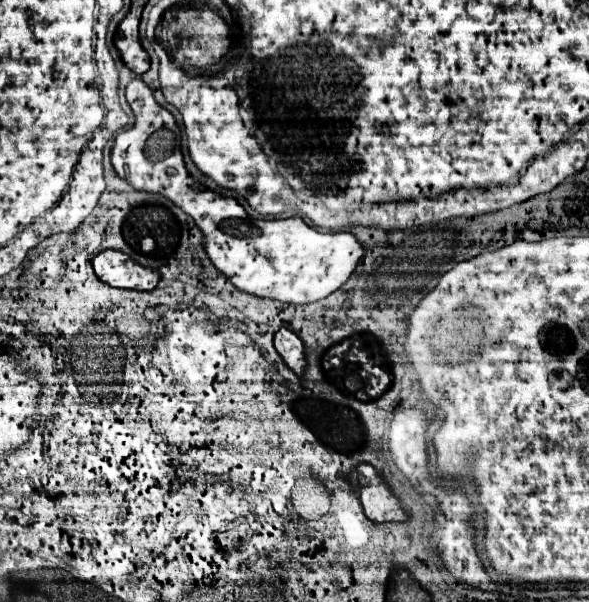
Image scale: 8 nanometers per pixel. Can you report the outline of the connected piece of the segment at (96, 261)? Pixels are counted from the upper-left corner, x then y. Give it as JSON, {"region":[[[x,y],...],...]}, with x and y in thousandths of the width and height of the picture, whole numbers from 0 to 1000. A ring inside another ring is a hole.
{"region":[[[180,414],[166,420],[156,430],[156,440],[166,463],[190,477],[251,483],[251,480],[261,480],[272,463],[265,450],[228,437],[214,420],[194,417],[194,414]]]}

